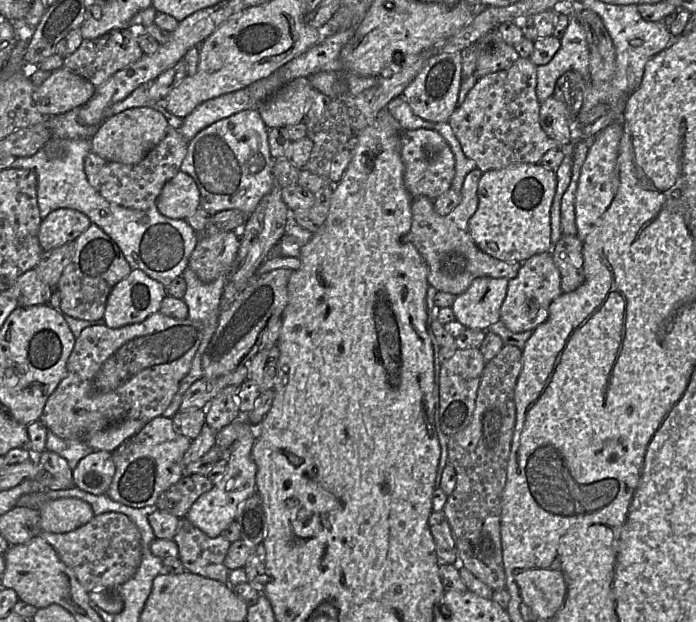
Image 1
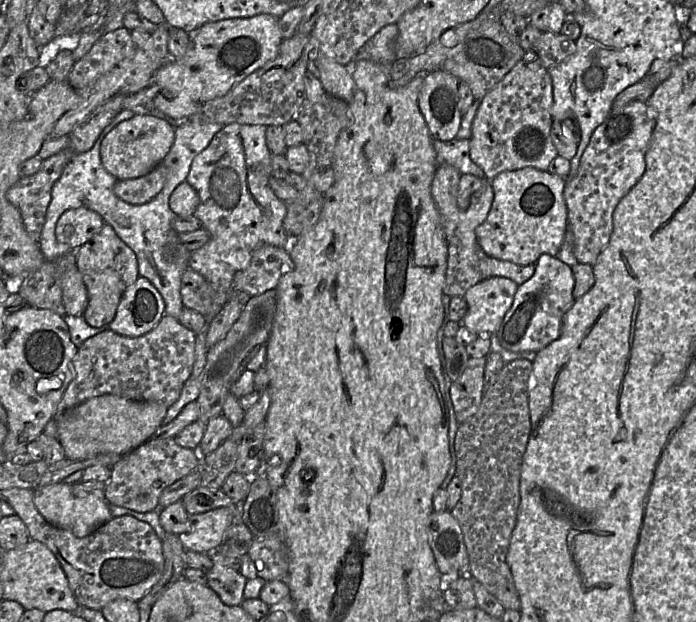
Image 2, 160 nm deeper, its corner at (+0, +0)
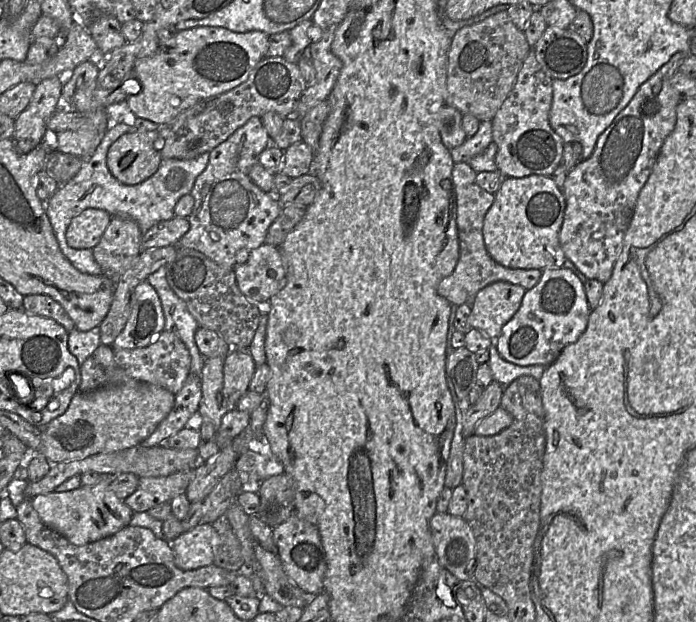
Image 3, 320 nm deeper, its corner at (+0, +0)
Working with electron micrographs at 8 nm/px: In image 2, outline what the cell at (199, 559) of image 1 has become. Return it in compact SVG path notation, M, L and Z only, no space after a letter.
M218 550L208 554L213 562L212 568L206 572L207 585L216 592L221 601L228 606L239 606L244 600L244 588L247 578L242 573L241 557L227 557Z

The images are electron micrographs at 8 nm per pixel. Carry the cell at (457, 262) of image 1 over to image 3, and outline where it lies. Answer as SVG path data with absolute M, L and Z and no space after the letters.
M465 162L454 163L452 168L452 182L456 195L459 258L453 272L439 282L437 293L454 306L471 304L472 299L482 288L494 282L509 282L529 290L538 283L542 274L542 271L538 269L504 267L495 262L488 254L483 240L482 228L484 217L494 202L494 195L476 184L476 174Z

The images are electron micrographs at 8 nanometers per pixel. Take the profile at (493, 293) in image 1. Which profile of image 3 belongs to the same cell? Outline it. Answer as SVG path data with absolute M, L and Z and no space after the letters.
M494 282L482 288L472 299L469 323L472 328L487 334L491 339L497 339L503 326L515 315L521 306L526 290L509 282Z

